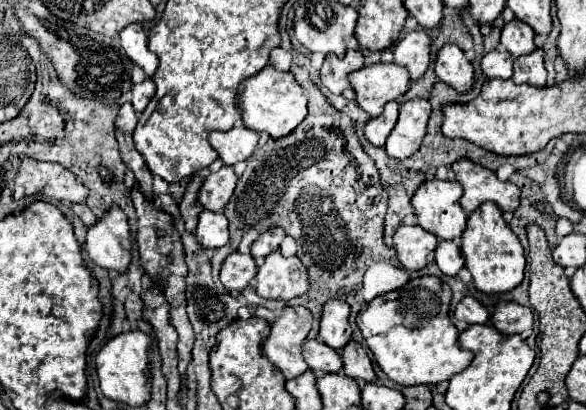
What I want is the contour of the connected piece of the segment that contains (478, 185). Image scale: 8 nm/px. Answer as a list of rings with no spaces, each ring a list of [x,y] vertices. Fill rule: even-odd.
[[[469,159],[455,161],[451,169],[457,175],[457,181],[463,187],[461,207],[465,213],[473,213],[481,203],[493,201],[501,211],[515,211],[519,205],[519,187],[511,181],[499,181],[497,175],[483,165],[477,165]]]

